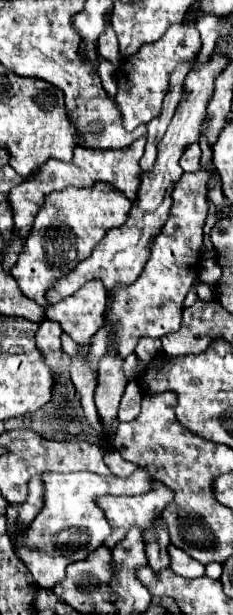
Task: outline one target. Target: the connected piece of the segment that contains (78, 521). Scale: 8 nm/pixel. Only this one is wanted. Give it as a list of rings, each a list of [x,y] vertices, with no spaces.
[[[137,467],[133,475],[121,479],[117,475],[99,475],[91,471],[77,471],[77,473],[45,473],[45,505],[41,513],[35,517],[35,521],[29,525],[27,531],[17,539],[17,555],[31,571],[33,579],[39,587],[51,589],[55,583],[61,583],[65,579],[65,567],[85,559],[91,555],[99,545],[103,545],[103,539],[111,535],[111,525],[107,523],[107,517],[103,515],[103,509],[97,507],[97,499],[103,495],[143,495],[147,491],[153,491],[155,479],[151,479],[149,471],[143,471],[143,467]]]

